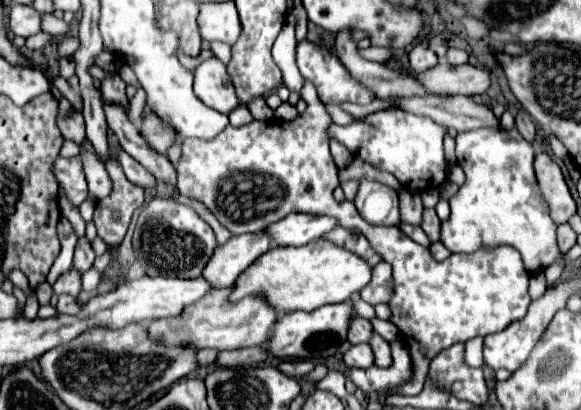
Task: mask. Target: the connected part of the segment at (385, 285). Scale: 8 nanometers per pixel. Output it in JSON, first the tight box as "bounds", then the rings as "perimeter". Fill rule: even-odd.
{"bounds":[360,262,394,306],"perimeter":[[[386,262],[376,264],[374,272],[372,272],[372,282],[360,294],[362,294],[362,300],[372,306],[378,302],[390,302],[390,296],[394,296],[390,264],[386,264]]]}

